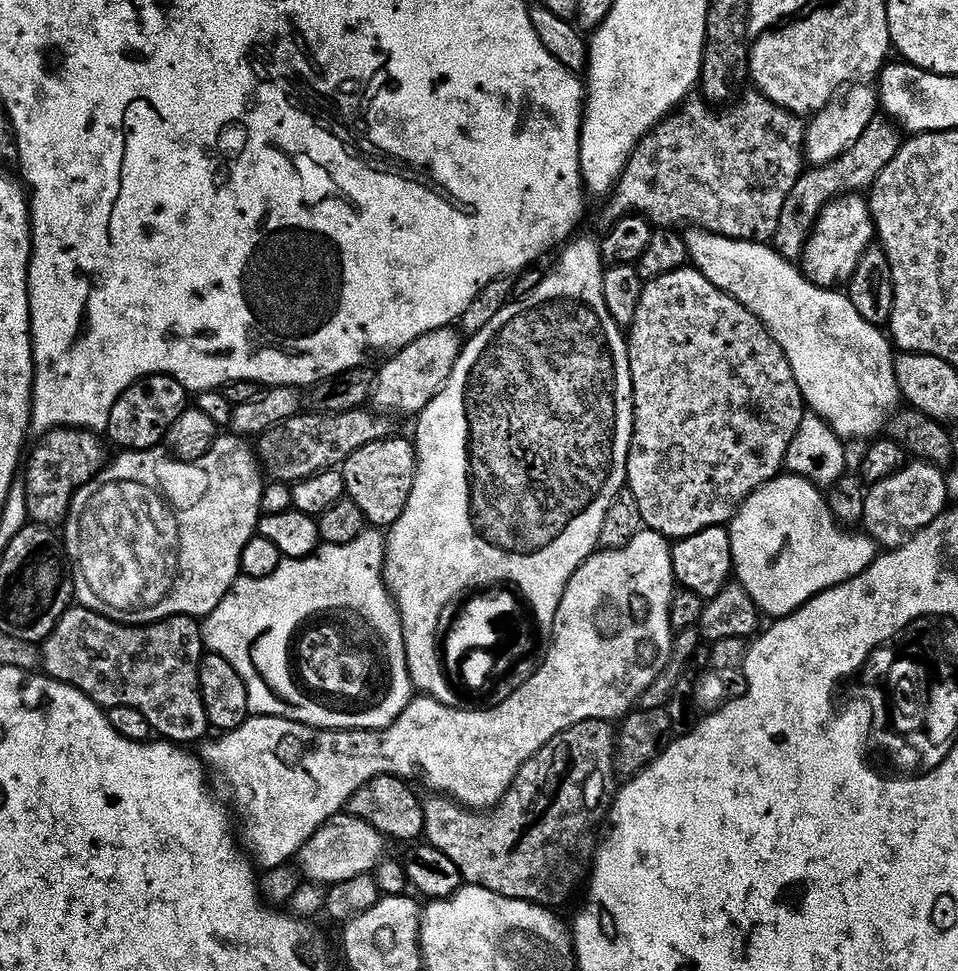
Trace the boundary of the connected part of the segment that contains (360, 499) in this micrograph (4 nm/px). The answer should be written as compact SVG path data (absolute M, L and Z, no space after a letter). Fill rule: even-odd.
M396 439L370 442L350 454L350 458L342 465L347 499L353 500L362 510L369 525L380 530L391 529L398 518L402 518L416 481L416 445L411 439Z

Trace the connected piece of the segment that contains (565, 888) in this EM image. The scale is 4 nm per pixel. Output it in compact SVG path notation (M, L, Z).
M587 720L586 722L578 722L573 728L562 730L562 734L558 734L550 742L546 742L546 746L542 746L542 750L538 750L538 754L534 754L520 767L520 773L514 778L512 787L508 789L508 792L500 799L499 804L495 808L476 811L471 808L465 808L459 800L453 797L443 794L432 794L434 796L430 797L429 800L425 799L423 801L424 836L427 843L433 848L442 850L442 854L446 854L446 858L450 858L450 862L454 862L454 866L458 866L461 877L468 884L476 884L479 888L489 888L491 892L496 892L499 896L505 896L511 900L544 902L547 901L548 895L570 895L580 883L580 887L585 883L586 877L589 875L590 869L594 864L594 857L598 851L598 835L596 836L596 832L592 828L605 823L606 817L614 803L612 776L614 777L616 772L617 739L617 729L607 720Z

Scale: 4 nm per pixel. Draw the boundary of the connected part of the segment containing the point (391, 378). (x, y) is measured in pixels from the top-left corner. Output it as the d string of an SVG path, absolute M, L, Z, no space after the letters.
M455 327L439 328L430 334L422 334L401 352L389 355L375 373L371 407L381 414L413 412L419 414L424 407L446 386L450 374L460 357L461 333Z

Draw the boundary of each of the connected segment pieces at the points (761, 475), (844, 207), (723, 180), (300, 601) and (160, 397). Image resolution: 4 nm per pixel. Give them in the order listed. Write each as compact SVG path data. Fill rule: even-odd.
M695 266L679 268L645 283L642 302L638 302L638 314L634 314L634 322L630 325L626 339L636 407L632 449L628 455L626 488L634 494L634 498L638 498L644 528L667 536L669 541L675 542L707 528L727 525L757 488L781 475L784 459L790 450L790 442L794 442L794 434L798 434L798 426L802 426L802 418L806 411L804 396L800 392L798 382L794 378L794 370L782 346L753 312L746 310L746 306L742 306L730 294L718 290L718 286L714 286L714 282L710 282L710 278L703 276Z
M860 194L841 196L839 200L826 205L816 228L808 237L808 247L802 257L802 268L809 280L829 290L847 285L862 254L873 243L874 225L869 201Z
M763 98L757 99L756 108L740 108L737 112L724 112L721 116L716 112L711 112L702 101L696 99L689 99L683 107L673 112L671 117L661 120L654 131L644 137L642 147L637 151L636 156L650 169L651 175L652 172L656 175L656 184L664 191L664 196L668 199L669 206L682 219L689 220L692 226L699 225L703 231L713 232L716 236L725 236L731 240L771 241L776 235L778 222L782 218L782 206L786 206L786 198L790 198L790 190L794 190L794 186L799 182L802 175L800 163L803 165L806 160L804 150L805 121L801 117L793 116L791 112L786 111L784 108L773 106L771 101Z
M365 530L357 540L349 544L330 544L321 547L304 560L285 559L278 566L278 570L274 570L274 574L270 574L266 578L250 578L241 575L240 579L234 582L234 586L226 594L226 598L222 598L222 602L218 602L215 610L203 621L204 647L209 653L226 658L226 662L230 662L230 666L234 666L234 670L238 670L242 682L246 682L248 707L255 715L281 716L311 728L342 732L343 729L340 724L344 724L344 712L354 712L360 708L360 699L363 698L362 686L364 686L364 680L366 680L370 668L378 668L378 664L399 664L401 661L401 657L396 653L396 646L398 650L398 644L404 641L403 628L400 626L393 627L391 629L393 638L386 638L389 629L385 627L382 634L378 634L376 626L372 622L366 622L368 618L360 610L360 607L368 609L377 606L376 604L384 604L381 608L378 608L380 618L386 622L397 621L400 615L400 607L396 602L391 603L391 600L392 596L386 579L385 533L380 530ZM345 604L353 604L353 608L344 608L340 612L338 632L334 634L332 630L320 630L320 632L316 632L312 636L302 634L304 638L308 638L304 642L304 654L294 656L294 660L290 660L290 668L292 668L292 674L296 676L296 682L302 682L306 686L306 694L310 698L318 698L320 708L304 704L304 708L288 708L286 710L286 706L280 704L272 696L268 684L264 680L260 680L258 666L266 674L266 678L270 678L268 672L276 674L276 670L264 670L262 666L270 666L270 668L276 666L276 660L278 660L276 654L284 652L286 645L288 645L288 637L297 621L304 616L308 616L309 612L314 612L316 608L328 608L329 605ZM334 711L343 711L343 713L340 716L332 716Z
M148 376L130 386L114 402L110 410L106 436L117 444L117 449L146 451L155 448L167 437L168 431L190 404L190 393L173 376Z

